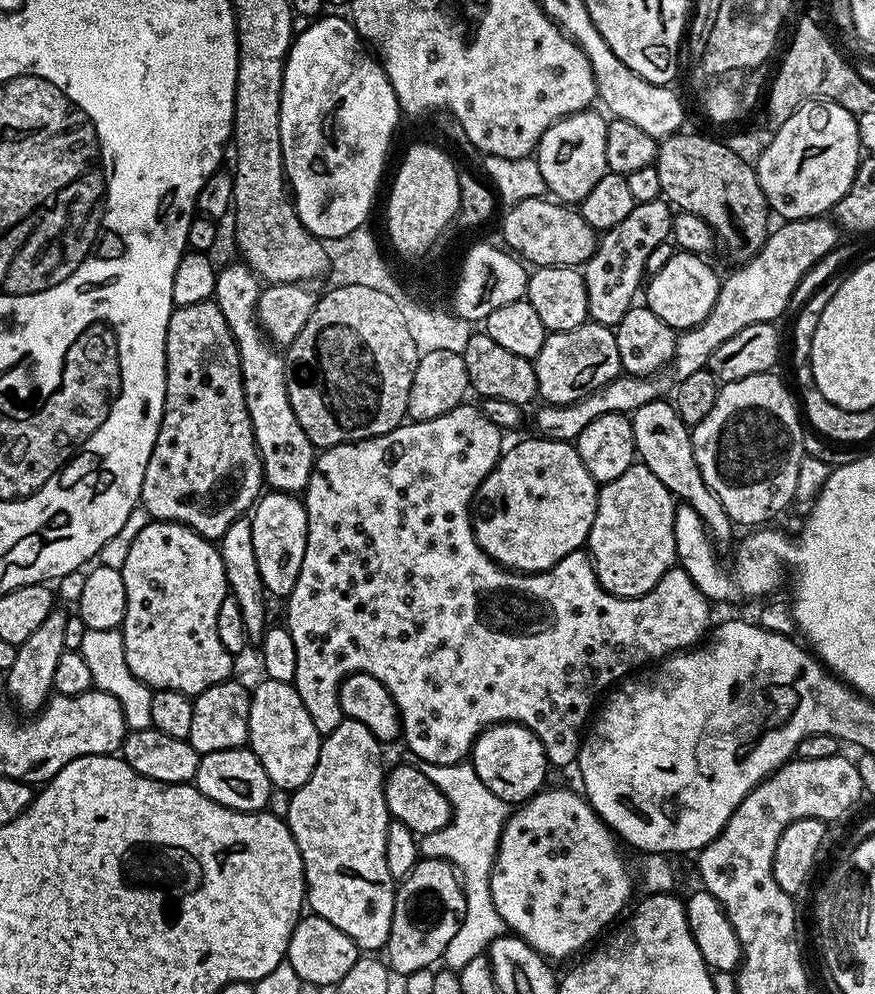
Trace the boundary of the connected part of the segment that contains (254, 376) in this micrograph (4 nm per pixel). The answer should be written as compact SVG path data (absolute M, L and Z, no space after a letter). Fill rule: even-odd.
M228 264L216 273L214 299L218 310L222 310L222 315L226 317L226 326L230 326L238 346L242 390L262 462L265 485L277 492L300 494L308 487L318 452L312 447L310 438L306 438L306 430L298 426L298 418L294 418L288 393L285 357L276 353L279 351L265 336L264 329L256 318L261 287L260 277L247 264Z

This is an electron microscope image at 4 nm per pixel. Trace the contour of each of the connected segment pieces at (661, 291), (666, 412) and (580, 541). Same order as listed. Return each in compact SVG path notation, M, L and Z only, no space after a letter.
M677 251L670 262L666 262L666 266L662 266L662 270L658 270L658 274L647 281L646 307L654 310L654 314L658 314L662 322L677 330L687 330L701 324L710 314L720 293L721 277L716 276L708 262L705 257L695 256L693 252Z
M661 398L654 402L646 402L636 412L631 413L630 419L634 430L634 442L636 443L637 457L651 470L654 478L670 490L673 497L681 504L694 506L698 514L703 518L708 534L717 545L723 546L732 536L734 525L730 514L718 502L718 498L706 486L702 474L698 470L698 462L694 458L692 449L692 434L689 425L682 422L682 418L676 413L675 403Z
M535 439L520 440L509 452L507 449L501 455L500 461L494 466L494 470L480 483L480 489L477 490L475 501L470 509L472 514L472 532L476 536L478 546L495 564L501 564L503 568L514 572L547 572L549 568L555 566L562 558L566 558L566 554L581 551L587 545L590 526L594 522L594 514L596 513L598 485L593 480L592 475L586 470L586 466L579 454L576 453L575 447L567 440Z

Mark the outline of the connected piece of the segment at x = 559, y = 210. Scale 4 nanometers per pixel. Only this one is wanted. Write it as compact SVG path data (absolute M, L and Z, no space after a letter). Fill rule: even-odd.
M530 198L511 205L505 212L508 213L504 216L503 243L529 265L536 268L575 268L584 265L594 254L597 229L588 225L575 207L552 198Z

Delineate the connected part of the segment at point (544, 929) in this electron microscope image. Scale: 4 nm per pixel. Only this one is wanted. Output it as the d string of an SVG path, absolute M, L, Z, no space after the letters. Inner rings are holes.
M548 786L519 805L504 824L504 829L500 835L500 848L496 851L496 860L492 863L492 873L490 874L490 894L494 898L494 906L498 910L498 914L504 919L505 929L511 930L520 939L526 941L535 952L540 953L541 956L552 962L564 960L567 956L574 955L575 952L581 951L580 953L583 953L613 923L611 920L624 907L626 907L625 909L629 907L628 899L632 896L632 872L628 869L623 854L620 853L621 841L616 833L605 824L601 816L593 810L587 799L579 791L576 792L571 792L568 788L551 788L551 786Z

